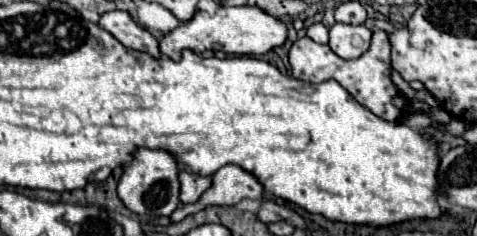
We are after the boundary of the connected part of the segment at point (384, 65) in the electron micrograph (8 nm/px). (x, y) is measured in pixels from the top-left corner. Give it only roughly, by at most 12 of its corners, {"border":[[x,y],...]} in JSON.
{"border":[[374,32],[356,60],[298,38],[292,76],[336,80],[362,106],[394,122],[412,112],[390,80],[390,42]]}

